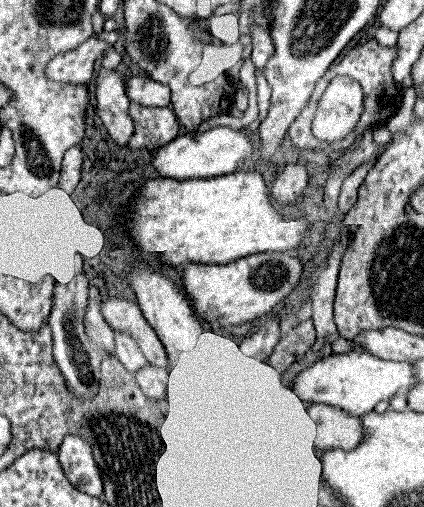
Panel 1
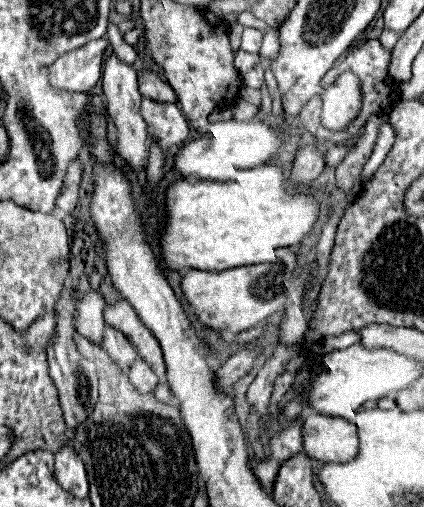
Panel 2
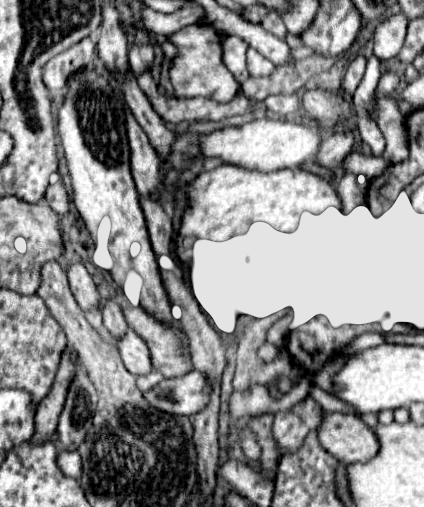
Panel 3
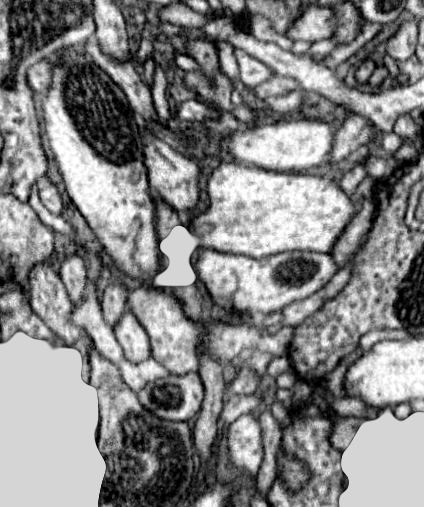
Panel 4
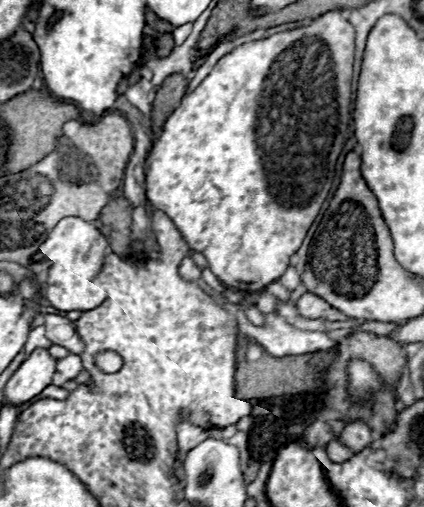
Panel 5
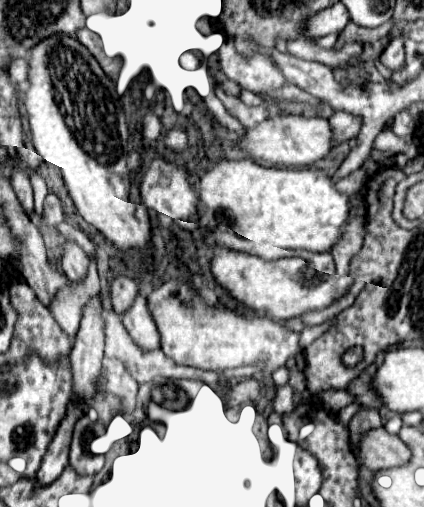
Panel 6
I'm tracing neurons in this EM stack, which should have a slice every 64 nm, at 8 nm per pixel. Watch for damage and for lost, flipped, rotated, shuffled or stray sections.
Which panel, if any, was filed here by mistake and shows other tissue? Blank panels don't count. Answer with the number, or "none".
5

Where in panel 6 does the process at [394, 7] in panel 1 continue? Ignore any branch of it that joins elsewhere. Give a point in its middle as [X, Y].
[394, 57]

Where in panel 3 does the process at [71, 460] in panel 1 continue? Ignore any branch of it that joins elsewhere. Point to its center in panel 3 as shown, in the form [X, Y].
[71, 463]

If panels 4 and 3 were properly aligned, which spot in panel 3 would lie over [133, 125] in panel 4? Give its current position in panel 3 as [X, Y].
[126, 128]

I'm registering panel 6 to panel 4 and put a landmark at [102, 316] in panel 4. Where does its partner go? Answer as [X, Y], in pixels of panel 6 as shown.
[111, 315]

